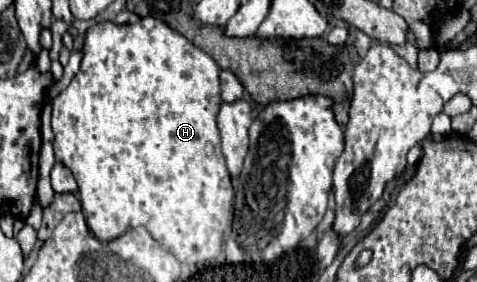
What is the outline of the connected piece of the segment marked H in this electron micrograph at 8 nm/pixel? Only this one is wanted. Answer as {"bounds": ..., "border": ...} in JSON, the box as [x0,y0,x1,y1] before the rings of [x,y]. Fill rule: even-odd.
{"bounds":[51,16,235,264],"border":[[[153,16],[141,18],[137,24],[103,22],[103,24],[95,24],[93,28],[87,30],[81,70],[75,74],[71,84],[53,98],[51,126],[53,126],[53,134],[55,134],[55,140],[53,140],[55,160],[65,164],[73,172],[73,176],[79,184],[79,200],[83,206],[87,226],[101,242],[109,242],[109,240],[121,236],[121,232],[125,232],[129,228],[145,226],[145,228],[149,228],[151,236],[181,262],[197,264],[197,262],[213,260],[221,254],[225,228],[233,222],[233,200],[235,200],[231,176],[225,166],[225,158],[221,150],[219,128],[215,124],[215,116],[219,112],[221,103],[219,66],[215,64],[215,60],[209,54],[195,48],[193,44],[189,44],[189,40],[185,40],[179,32],[173,32],[167,24],[155,20]]]}

